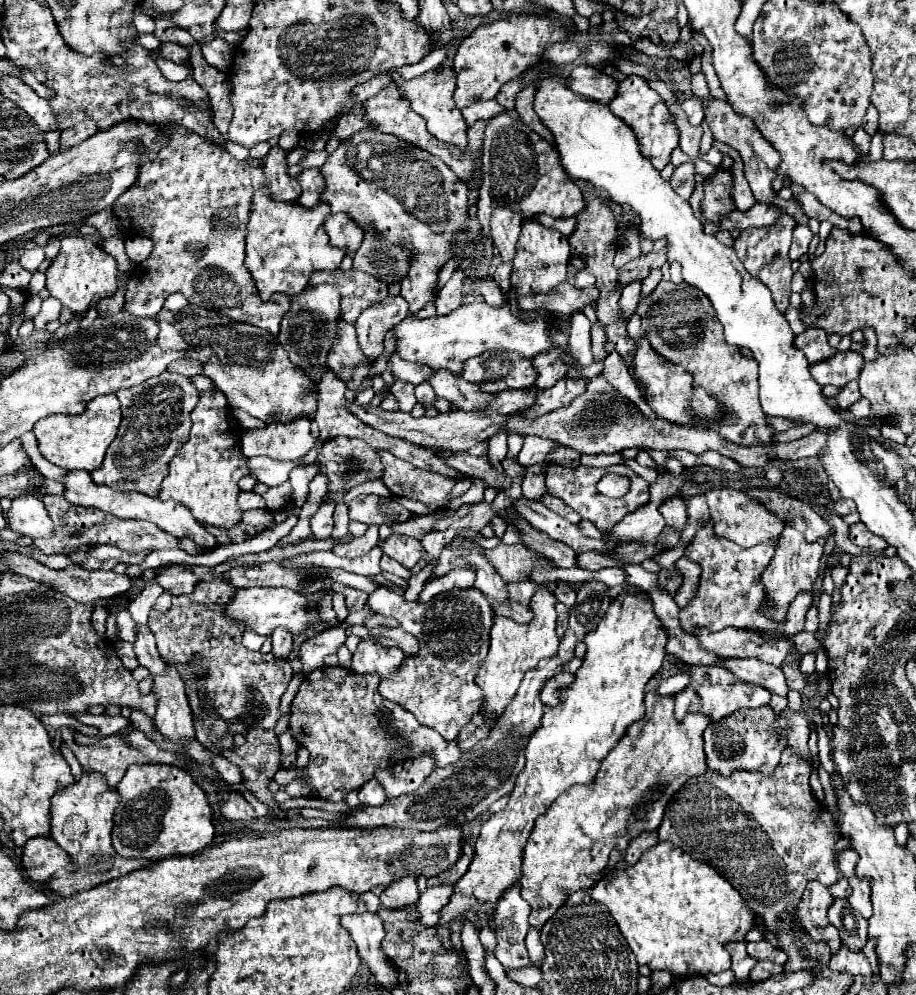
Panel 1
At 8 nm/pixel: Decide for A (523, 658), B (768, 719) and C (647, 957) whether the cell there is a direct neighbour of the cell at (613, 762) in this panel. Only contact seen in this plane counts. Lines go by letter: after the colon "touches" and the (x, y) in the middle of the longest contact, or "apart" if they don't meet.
A: apart
B: touches (703, 745)
C: touches (597, 882)

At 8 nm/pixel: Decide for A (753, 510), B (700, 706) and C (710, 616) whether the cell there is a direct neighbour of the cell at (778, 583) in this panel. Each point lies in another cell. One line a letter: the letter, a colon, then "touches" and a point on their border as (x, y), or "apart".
A: touches (780, 533)
B: apart
C: touches (788, 610)

